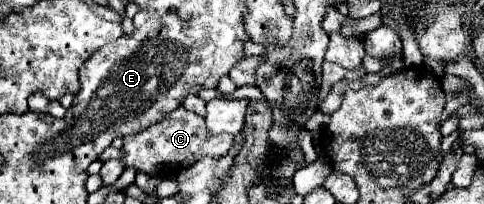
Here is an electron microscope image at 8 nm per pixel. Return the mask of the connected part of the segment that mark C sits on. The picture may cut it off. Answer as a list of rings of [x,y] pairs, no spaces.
[[[180,106],[170,114],[170,118],[162,120],[160,124],[154,124],[152,128],[148,128],[140,134],[126,136],[124,146],[122,146],[122,150],[124,150],[122,164],[124,164],[124,168],[132,166],[132,168],[136,168],[136,172],[144,172],[148,176],[168,178],[168,176],[176,176],[182,168],[188,168],[206,156],[210,156],[210,158],[226,156],[233,144],[234,136],[230,134],[212,136],[206,130],[202,116],[196,116],[194,112],[188,112]]]

